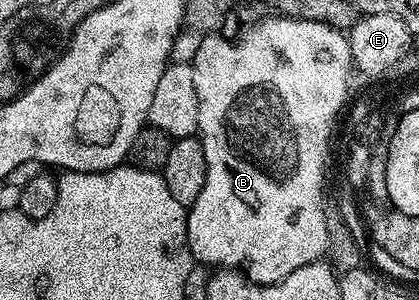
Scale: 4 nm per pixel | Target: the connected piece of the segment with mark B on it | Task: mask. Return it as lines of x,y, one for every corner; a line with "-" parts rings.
265,16
258,25
250,25
245,27
240,33
241,36
237,40
227,40
221,34
208,34
203,37
198,52
194,54
191,61
194,70
194,90
198,90
198,139
202,150
206,154
206,178
202,190
198,194
198,198
187,209
188,214
188,245
192,251
193,261
204,264
216,264
220,268
239,269
240,264
248,264
246,267
246,275
254,284
276,284
279,280
285,280
290,274
294,274
294,270
298,270
307,264
313,264
316,260
321,259
328,251
328,235
326,234
326,218
324,217
324,202
326,193
324,193
324,167
328,164
328,143
334,138
337,131
332,126
332,112
337,112
336,108
340,106
340,100
344,100
344,68
348,68
348,48
344,48
344,40
340,40
340,36
336,36
336,32
332,32
329,28
320,28
320,24
308,24
305,20
295,20
289,16

